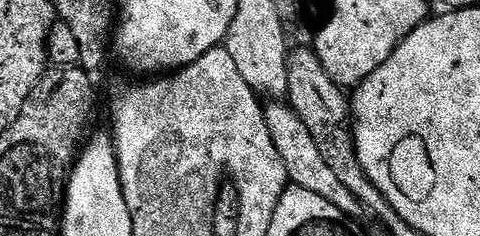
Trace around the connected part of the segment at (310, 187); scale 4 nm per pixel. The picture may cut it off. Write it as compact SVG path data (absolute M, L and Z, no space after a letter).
M273 100L264 107L267 128L270 129L271 139L275 142L276 151L287 170L290 183L299 188L307 188L307 192L315 192L315 196L323 196L335 208L339 208L350 218L357 220L363 214L360 200L349 191L335 176L335 172L324 162L323 155L315 145L315 139L311 137L311 131L299 120L299 116L291 107L281 100Z

